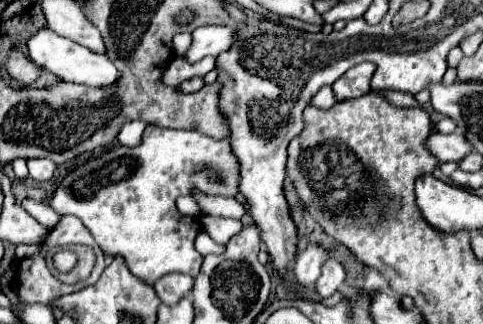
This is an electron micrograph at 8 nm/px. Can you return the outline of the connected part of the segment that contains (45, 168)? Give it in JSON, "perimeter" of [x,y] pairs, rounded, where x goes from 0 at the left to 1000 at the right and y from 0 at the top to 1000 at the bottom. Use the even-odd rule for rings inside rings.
{"perimeter":[[[60,491],[56,515],[60,515],[60,546],[81,565],[106,559],[114,540],[114,522],[118,522],[118,509],[101,491]]]}

